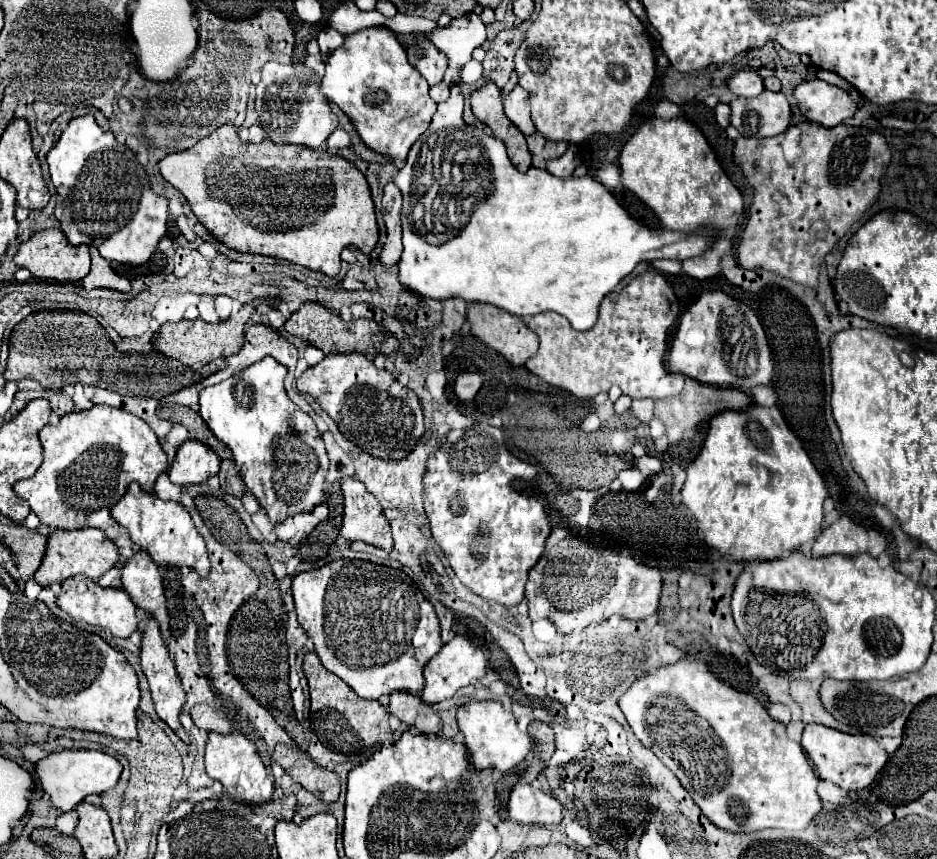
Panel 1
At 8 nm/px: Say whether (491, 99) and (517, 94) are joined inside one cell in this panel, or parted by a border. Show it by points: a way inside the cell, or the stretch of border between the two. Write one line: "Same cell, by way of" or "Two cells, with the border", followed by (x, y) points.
Two cells, with the border (503, 96), (502, 102), (505, 115), (526, 136)

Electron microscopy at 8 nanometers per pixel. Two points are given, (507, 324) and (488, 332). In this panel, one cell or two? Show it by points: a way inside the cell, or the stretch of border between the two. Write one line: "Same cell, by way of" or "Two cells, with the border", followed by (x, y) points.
Same cell, by way of (499, 331)

